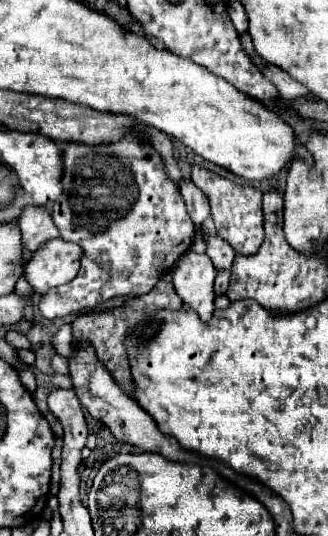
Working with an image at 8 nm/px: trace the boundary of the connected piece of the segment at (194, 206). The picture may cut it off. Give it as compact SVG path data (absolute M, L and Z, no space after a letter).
M189 180L181 182L181 196L185 200L185 206L187 206L187 212L193 220L193 224L197 228L201 228L203 222L209 218L209 200L207 200L207 196Z

